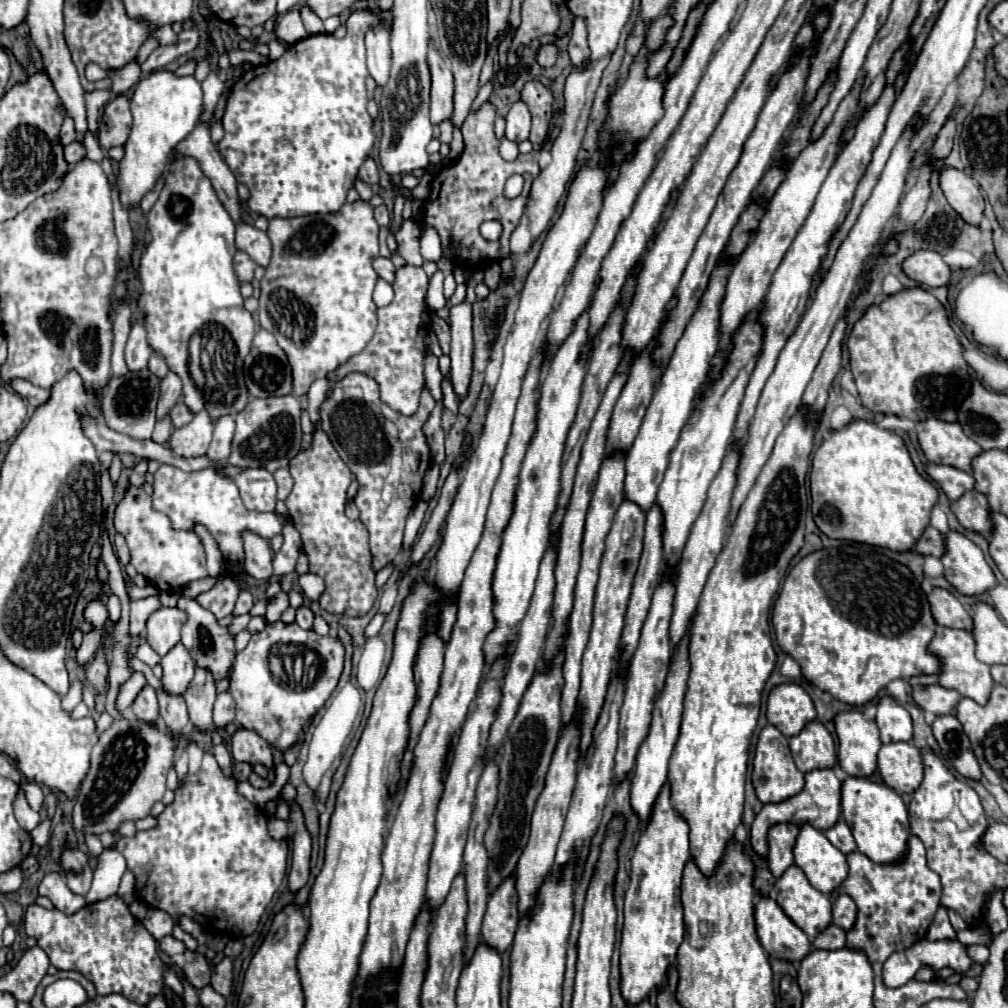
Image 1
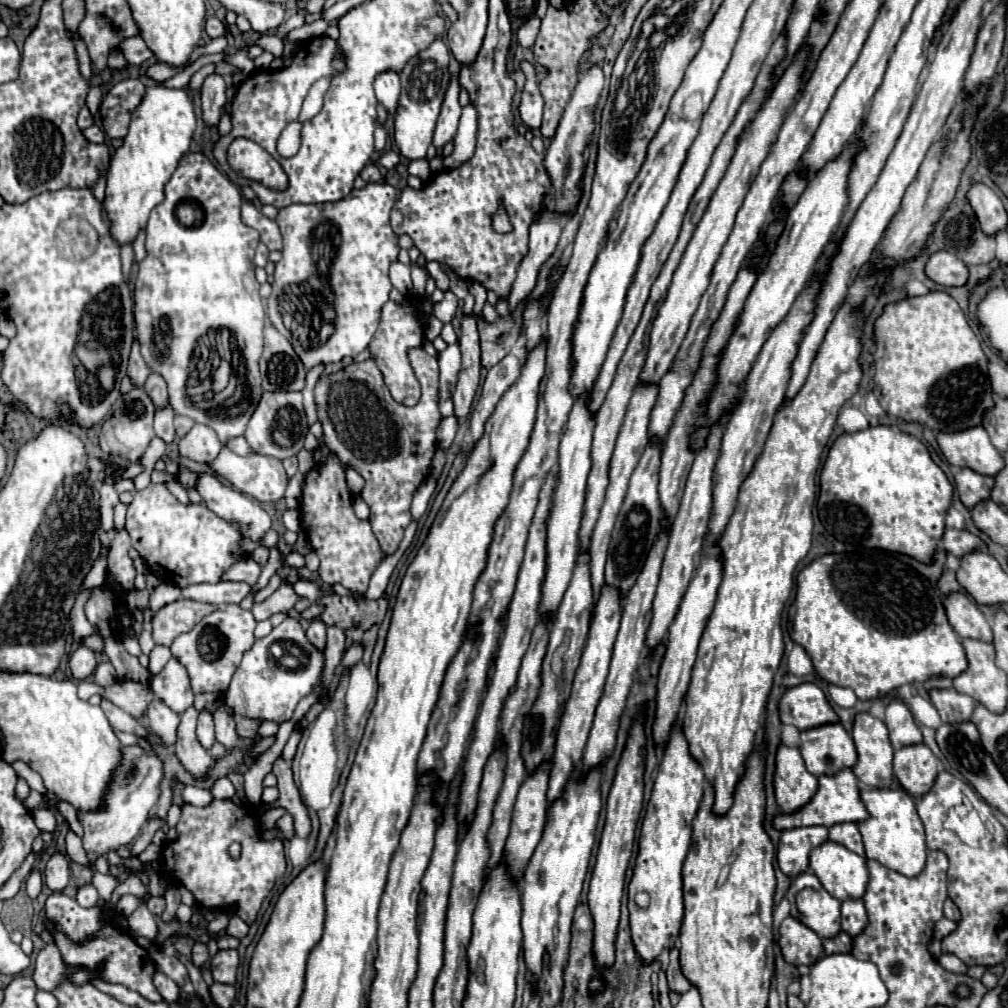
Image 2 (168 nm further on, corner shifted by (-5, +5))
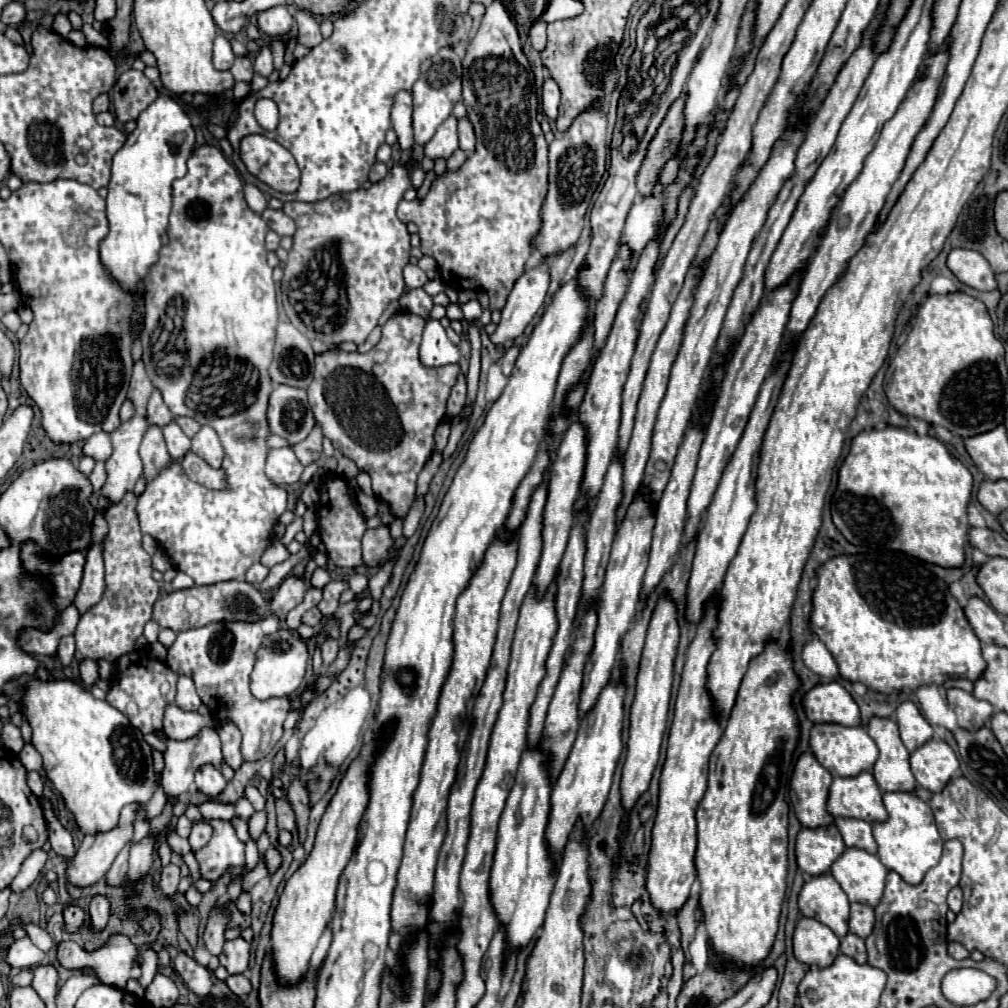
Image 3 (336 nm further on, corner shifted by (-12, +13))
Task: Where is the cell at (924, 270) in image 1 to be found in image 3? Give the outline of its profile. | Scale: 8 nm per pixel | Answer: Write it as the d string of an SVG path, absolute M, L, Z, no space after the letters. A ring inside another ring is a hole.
M953 249L947 257L947 267L965 285L979 291L993 291L997 287L995 273L987 259L971 249Z

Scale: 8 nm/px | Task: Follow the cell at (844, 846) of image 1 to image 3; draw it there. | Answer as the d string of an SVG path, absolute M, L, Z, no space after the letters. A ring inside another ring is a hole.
M837 817L835 825L839 833L843 835L843 841L847 847L859 847L869 853L877 851L875 839L871 835L871 823L863 819L849 819L849 817Z

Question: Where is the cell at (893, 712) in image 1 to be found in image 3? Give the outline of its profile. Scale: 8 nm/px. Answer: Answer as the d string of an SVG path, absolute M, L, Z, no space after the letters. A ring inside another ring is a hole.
M903 701L897 705L897 725L901 739L909 751L915 751L923 743L927 743L933 735L931 725L925 721L925 717L913 701Z

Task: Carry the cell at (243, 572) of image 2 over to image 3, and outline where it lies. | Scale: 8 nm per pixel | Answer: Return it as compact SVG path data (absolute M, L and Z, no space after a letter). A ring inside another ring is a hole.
M273 541L269 547L267 547L267 551L263 553L263 557L261 557L261 565L265 565L265 567L273 567L273 565L277 565L277 563L283 563L285 559L289 557L289 553L287 553L287 547L285 545L281 545L281 541Z

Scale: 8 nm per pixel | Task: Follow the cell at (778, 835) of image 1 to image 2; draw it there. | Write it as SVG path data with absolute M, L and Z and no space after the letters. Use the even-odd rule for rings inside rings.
M796 827L784 829L778 843L778 867L784 875L796 877L808 869L812 849L828 841L826 827Z

